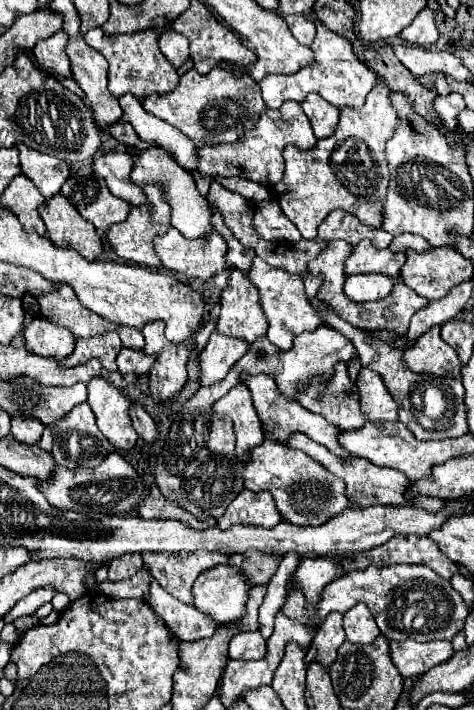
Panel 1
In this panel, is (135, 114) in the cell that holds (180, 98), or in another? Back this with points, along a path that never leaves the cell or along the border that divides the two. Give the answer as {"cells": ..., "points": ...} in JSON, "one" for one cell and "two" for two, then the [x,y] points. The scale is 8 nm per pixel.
{"cells":"two","points":[[142,100],[143,109],[147,113],[154,115],[157,119],[166,121],[169,125],[174,125],[178,130],[185,133],[187,137],[190,137]]}

